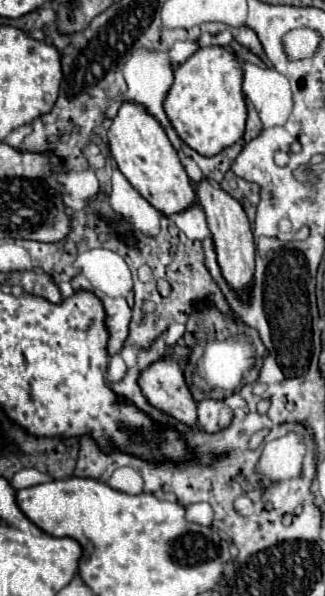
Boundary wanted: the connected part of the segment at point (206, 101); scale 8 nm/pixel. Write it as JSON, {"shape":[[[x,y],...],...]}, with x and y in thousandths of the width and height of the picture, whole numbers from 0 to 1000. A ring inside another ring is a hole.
{"shape":[[[677,76],[615,79],[542,116],[505,183],[548,230],[615,260],[646,263],[726,240],[751,223],[763,196],[745,156],[745,109],[726,92]]]}

